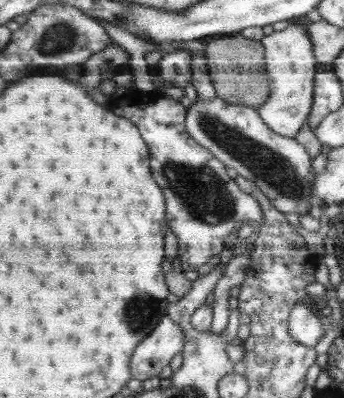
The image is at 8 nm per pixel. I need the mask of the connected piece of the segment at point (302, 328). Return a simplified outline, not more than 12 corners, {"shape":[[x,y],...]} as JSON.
{"shape":[[302,298],[289,315],[289,332],[314,347],[324,337],[318,316]]}

